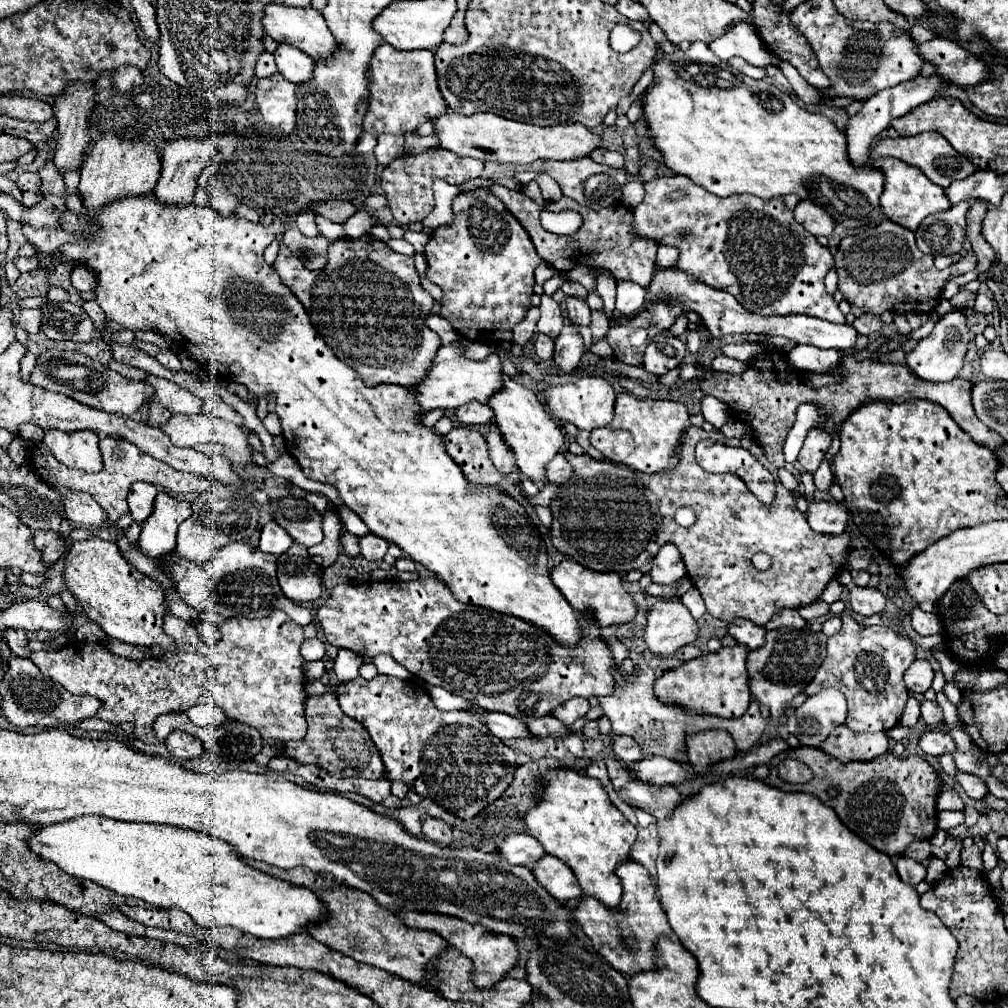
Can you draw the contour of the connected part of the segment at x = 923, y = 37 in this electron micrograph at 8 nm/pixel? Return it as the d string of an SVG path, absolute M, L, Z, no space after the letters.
M915 24L911 31L911 38L920 45L926 41L932 40L935 37L934 32L919 24Z

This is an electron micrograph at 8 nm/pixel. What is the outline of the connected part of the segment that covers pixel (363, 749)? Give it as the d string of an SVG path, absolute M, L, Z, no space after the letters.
M334 693L314 695L306 699L304 717L308 723L308 733L300 741L288 741L284 747L284 753L294 757L298 763L316 763L320 769L324 769L328 775L334 777L368 777L368 779L382 779L384 777L384 765L382 759L368 737L366 729L342 713L338 699Z

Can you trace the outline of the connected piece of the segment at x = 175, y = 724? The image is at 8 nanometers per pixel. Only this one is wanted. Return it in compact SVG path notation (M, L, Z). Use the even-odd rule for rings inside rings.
M166 713L166 715L160 715L154 723L154 731L156 731L156 737L160 741L164 741L172 731L184 731L192 737L198 737L202 743L204 743L204 751L206 751L206 727L196 727L188 717L186 713Z

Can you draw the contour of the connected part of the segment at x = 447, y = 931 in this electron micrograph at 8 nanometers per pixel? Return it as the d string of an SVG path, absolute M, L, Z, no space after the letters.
M396 911L396 913L408 927L436 931L442 939L448 941L448 945L456 947L466 957L470 957L474 963L472 981L480 989L496 985L500 979L504 979L504 973L510 971L518 961L518 949L516 949L516 943L510 935L496 935L496 933L488 931L486 927L470 925L470 923L464 923L462 919L452 919L448 915L432 915L432 911Z

